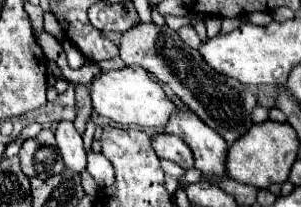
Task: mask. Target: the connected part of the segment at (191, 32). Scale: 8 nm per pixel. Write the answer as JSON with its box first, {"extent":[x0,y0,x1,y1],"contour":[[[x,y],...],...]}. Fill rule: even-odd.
{"extent":[179,27,203,49],"contour":[[[183,27],[183,29],[179,31],[179,35],[181,35],[181,39],[183,39],[189,47],[199,49],[199,43],[203,43],[203,41],[199,39],[199,35],[195,33],[195,29],[193,29],[193,27]]]}

